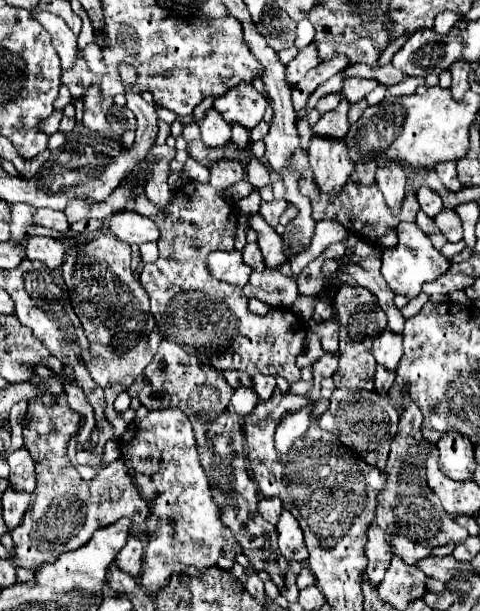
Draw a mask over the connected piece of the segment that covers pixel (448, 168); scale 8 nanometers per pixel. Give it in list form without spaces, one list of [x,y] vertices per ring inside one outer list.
[[[442,161],[442,163],[436,163],[434,169],[436,169],[438,177],[442,179],[442,183],[444,183],[450,191],[460,191],[460,189],[464,189],[464,187],[458,183],[454,161]]]

